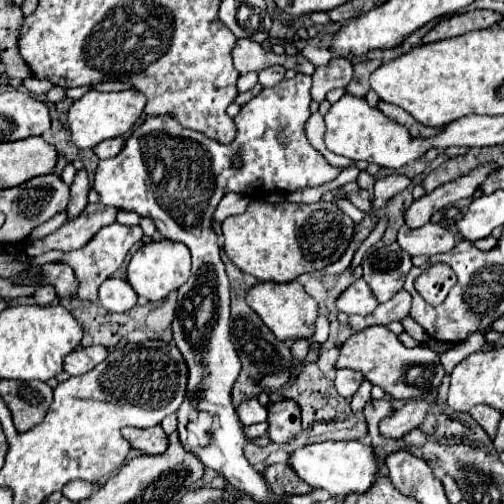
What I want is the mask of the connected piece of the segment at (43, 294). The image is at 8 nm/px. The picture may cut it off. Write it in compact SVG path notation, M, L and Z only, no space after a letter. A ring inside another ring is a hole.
M43 286L41 290L37 290L37 292L33 294L33 298L35 298L37 304L51 304L51 302L57 298L57 292L55 292L51 286Z

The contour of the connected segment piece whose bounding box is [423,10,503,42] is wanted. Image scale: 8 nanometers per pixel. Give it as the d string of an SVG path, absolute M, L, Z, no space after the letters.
M473 10L473 12L457 14L457 16L441 20L423 38L423 42L437 42L437 40L445 40L445 38L467 34L467 32L473 32L473 30L491 28L491 26L497 26L501 20L503 20L503 16L499 12L493 12L493 10Z

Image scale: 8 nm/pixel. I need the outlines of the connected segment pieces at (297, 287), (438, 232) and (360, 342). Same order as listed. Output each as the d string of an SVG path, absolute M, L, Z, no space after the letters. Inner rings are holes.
M259 282L247 292L247 304L259 314L259 318L267 324L267 328L277 336L277 340L309 340L315 334L315 320L319 316L317 302L305 292L299 282L275 284L275 282Z
M427 222L421 228L409 228L407 224L403 224L399 228L399 236L397 236L399 246L411 256L441 254L457 244L455 234L437 222Z
M371 326L347 338L347 342L339 348L335 368L353 368L361 372L373 386L383 388L393 398L421 398L431 390L437 390L441 378L445 376L435 352L427 346L405 348L387 326Z

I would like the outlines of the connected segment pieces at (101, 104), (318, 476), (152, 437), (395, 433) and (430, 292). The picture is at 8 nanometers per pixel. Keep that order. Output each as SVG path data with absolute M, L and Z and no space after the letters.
M123 90L123 92L87 92L79 100L75 100L67 112L67 122L71 130L71 140L79 150L95 148L99 142L123 136L133 128L137 118L141 116L147 100L137 90Z
M319 442L303 446L291 454L289 464L311 488L325 488L337 498L367 492L379 474L379 460L373 446L365 446L361 442Z
M153 426L145 430L123 428L121 434L133 448L141 450L143 454L163 454L169 446L169 438L161 426Z
M425 398L421 400L409 400L401 410L395 410L389 418L385 418L379 426L381 434L385 438L401 438L413 428L419 428L425 422L427 412L431 410L429 402Z
M435 264L417 278L417 292L425 302L441 304L455 284L457 276L453 274L453 270L445 264Z

